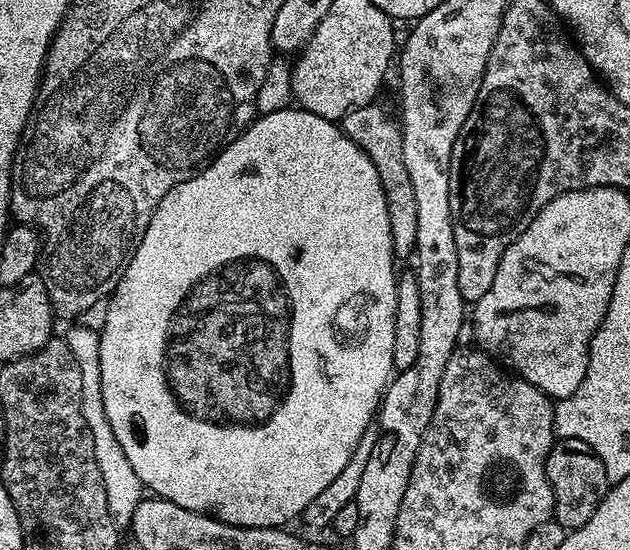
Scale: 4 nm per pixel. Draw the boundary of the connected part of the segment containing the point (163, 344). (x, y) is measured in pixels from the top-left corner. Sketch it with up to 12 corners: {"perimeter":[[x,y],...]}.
{"perimeter":[[259,114],[100,328],[143,488],[285,528],[395,374],[380,173]]}

